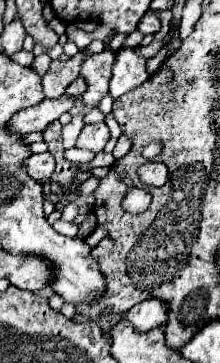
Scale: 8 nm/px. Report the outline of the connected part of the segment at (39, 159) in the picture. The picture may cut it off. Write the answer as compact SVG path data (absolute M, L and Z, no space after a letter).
M41 153L41 155L31 155L27 157L27 163L23 163L25 171L39 183L43 183L45 179L49 179L53 175L55 169L55 161L49 153Z

